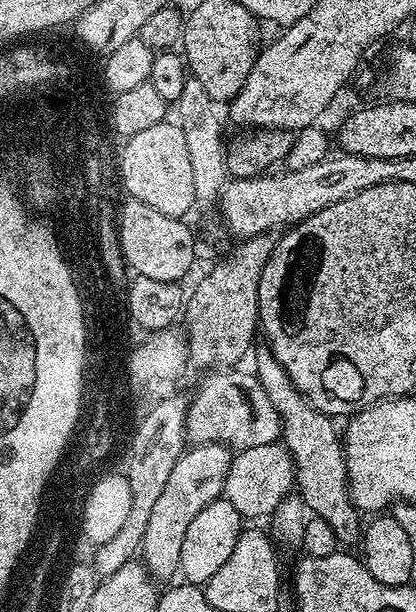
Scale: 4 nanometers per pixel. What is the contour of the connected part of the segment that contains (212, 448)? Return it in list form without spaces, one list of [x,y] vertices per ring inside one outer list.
[[[193,444],[180,456],[178,463],[174,463],[166,487],[162,487],[162,495],[154,502],[154,511],[150,511],[146,533],[140,543],[143,568],[153,578],[177,576],[182,559],[182,535],[186,535],[186,527],[196,512],[224,493],[224,480],[233,456],[227,444]]]

